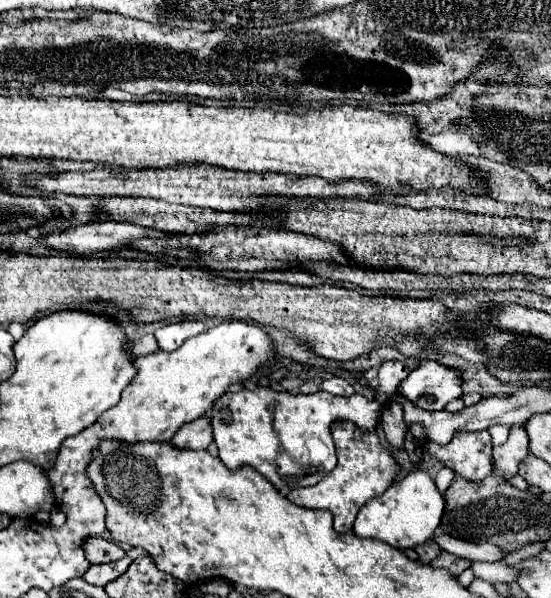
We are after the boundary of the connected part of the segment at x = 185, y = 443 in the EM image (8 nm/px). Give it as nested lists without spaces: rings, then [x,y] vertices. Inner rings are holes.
[[[204,417],[190,421],[188,425],[182,425],[170,441],[170,445],[174,445],[176,449],[190,449],[190,451],[208,449],[210,443],[212,443],[212,427],[210,421]]]

